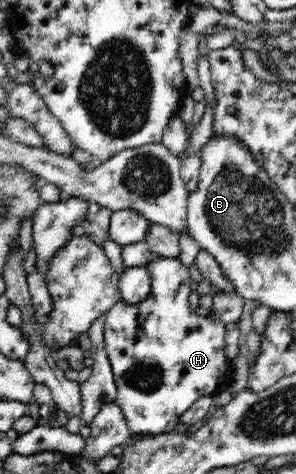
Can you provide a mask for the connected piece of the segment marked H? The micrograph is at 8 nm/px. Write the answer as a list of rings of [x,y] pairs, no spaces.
[[[154,256],[145,267],[151,277],[149,296],[135,304],[123,299],[114,304],[106,312],[104,341],[117,385],[115,402],[123,411],[128,429],[134,434],[153,435],[171,432],[196,400],[217,393],[219,380],[229,376],[232,365],[225,355],[226,324],[212,313],[206,317],[197,315],[189,305],[189,287],[194,281],[181,259]]]

